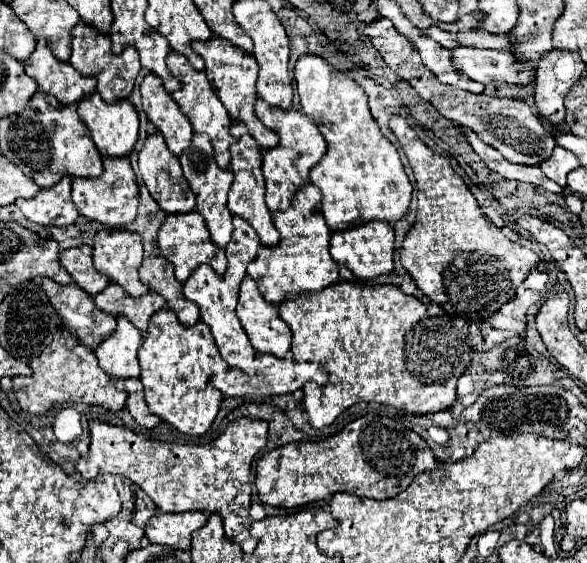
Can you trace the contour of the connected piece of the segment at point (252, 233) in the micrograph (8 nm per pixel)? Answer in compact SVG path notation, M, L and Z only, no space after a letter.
M234 216L232 240L226 246L228 268L222 276L222 286L220 286L220 298L226 308L230 310L236 308L240 282L246 276L246 266L258 256L260 246L262 244L260 244L260 238L256 236L256 230L246 220L240 220L238 216Z

